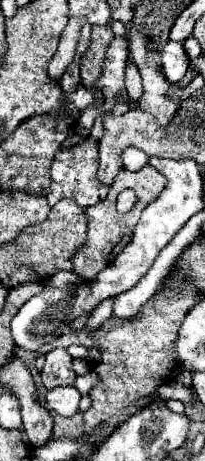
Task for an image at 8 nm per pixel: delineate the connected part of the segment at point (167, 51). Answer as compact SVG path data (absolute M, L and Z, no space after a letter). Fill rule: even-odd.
M167 41L161 55L161 71L169 83L179 83L185 77L185 71L189 67L189 59L185 55L183 43Z

